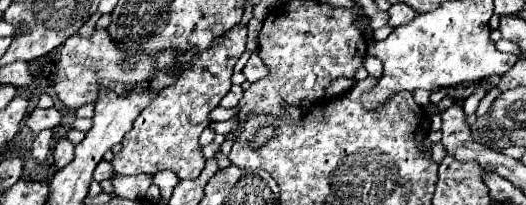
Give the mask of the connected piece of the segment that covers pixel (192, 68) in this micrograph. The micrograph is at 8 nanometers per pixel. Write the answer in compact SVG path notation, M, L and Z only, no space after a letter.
M237 24L225 32L223 42L195 54L191 62L179 70L177 82L163 88L157 98L153 98L151 104L139 114L139 122L133 124L133 130L127 132L127 138L123 140L121 154L111 160L115 174L137 176L173 170L177 174L183 174L183 180L197 178L205 166L199 136L211 122L211 108L217 108L223 96L229 92L233 66L245 52L245 44L247 26Z

